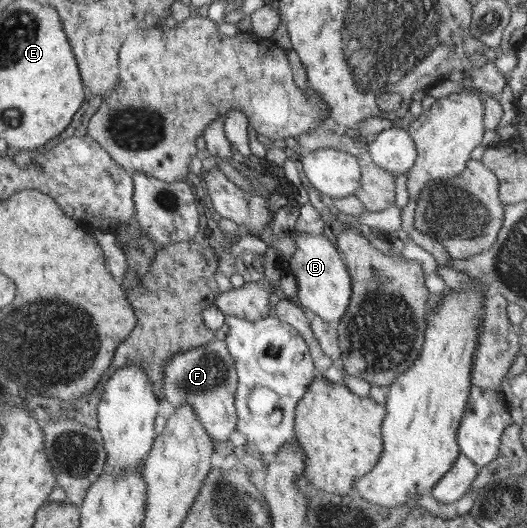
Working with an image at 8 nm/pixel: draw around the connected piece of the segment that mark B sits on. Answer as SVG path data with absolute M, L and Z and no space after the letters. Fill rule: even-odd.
M295 233L295 240L299 249L291 261L280 255L280 266L283 273L294 274L298 287L296 298L311 316L317 315L325 322L341 320L352 295L350 274L341 252L325 235Z

